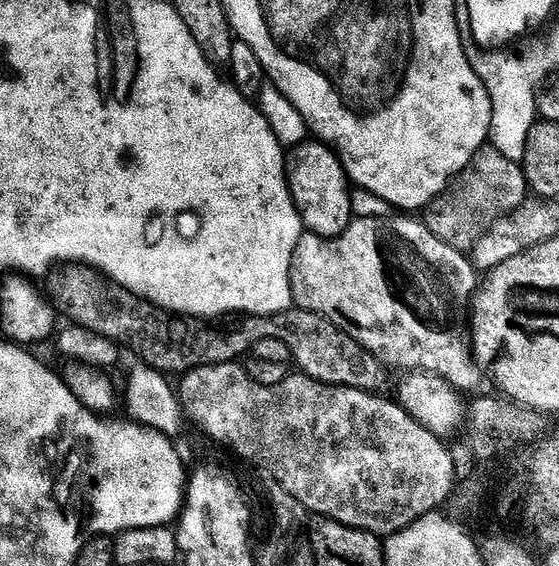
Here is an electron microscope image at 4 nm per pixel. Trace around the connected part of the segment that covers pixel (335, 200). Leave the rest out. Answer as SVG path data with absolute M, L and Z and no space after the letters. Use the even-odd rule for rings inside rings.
M313 143L314 145L298 145L289 150L285 158L286 185L290 189L290 197L298 216L302 218L303 226L313 236L329 239L340 236L352 220L350 213L351 182L342 170L338 155L329 145Z

